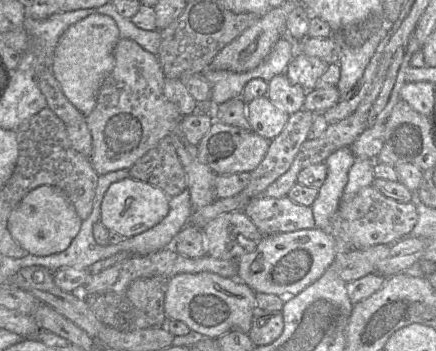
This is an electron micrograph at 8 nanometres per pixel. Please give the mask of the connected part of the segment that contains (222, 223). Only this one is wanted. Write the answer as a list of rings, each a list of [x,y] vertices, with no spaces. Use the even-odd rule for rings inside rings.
[[[243,210],[222,214],[202,230],[207,241],[207,255],[223,260],[237,260],[254,251],[264,236]]]

